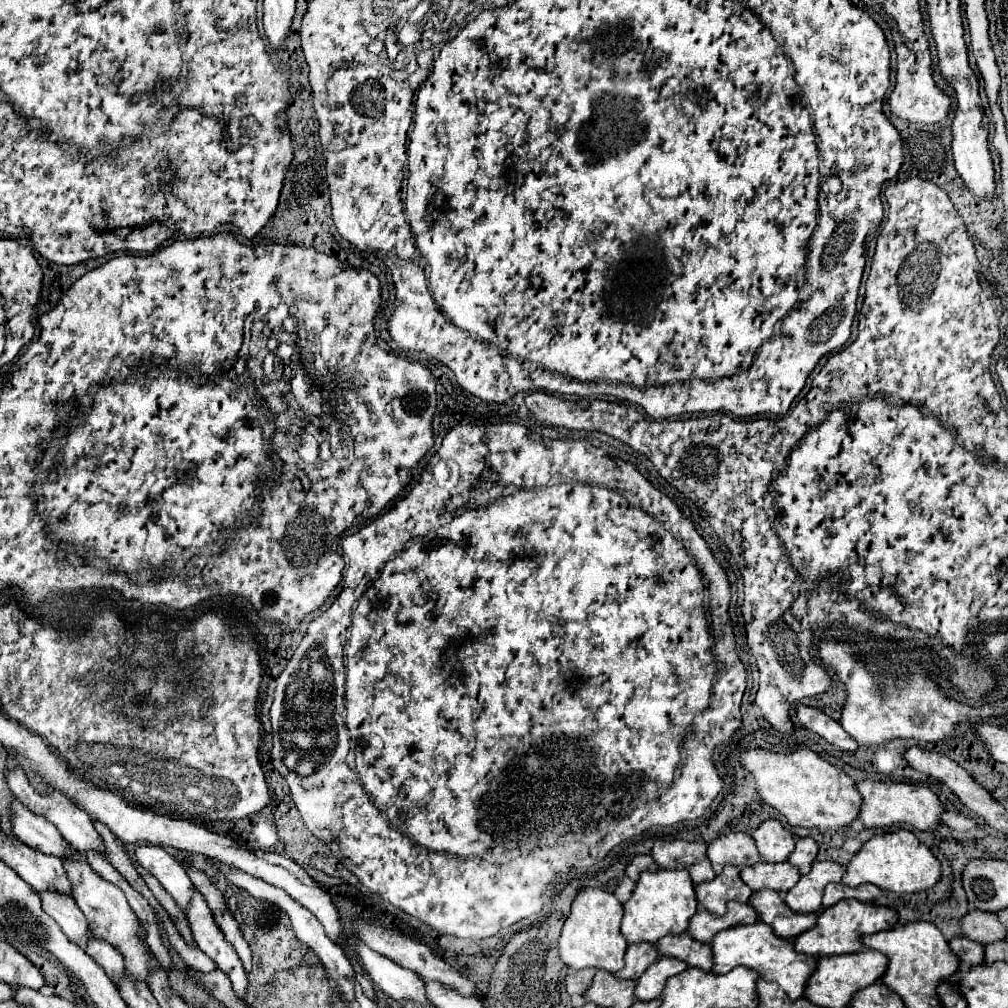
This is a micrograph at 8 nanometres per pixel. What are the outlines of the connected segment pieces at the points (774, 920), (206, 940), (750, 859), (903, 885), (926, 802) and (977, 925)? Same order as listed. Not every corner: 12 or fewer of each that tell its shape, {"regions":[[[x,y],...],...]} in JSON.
{"regions":[[[773,889],[753,893],[749,905],[775,935],[793,939],[815,925],[817,913],[799,915]],[[205,899],[187,907],[197,947],[231,979],[245,1003],[245,969],[235,949],[215,927]],[[727,833],[709,843],[717,875],[727,863],[741,869],[761,861],[747,833]],[[911,831],[873,835],[843,883],[915,893],[941,877]],[[861,781],[865,827],[933,831],[943,811],[925,785]],[[971,911],[959,919],[963,935],[987,945],[1005,939],[995,913]]]}

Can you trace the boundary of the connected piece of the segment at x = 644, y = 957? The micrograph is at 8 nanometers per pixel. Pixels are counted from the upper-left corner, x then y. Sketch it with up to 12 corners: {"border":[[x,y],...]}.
{"border":[[651,943],[627,947],[617,979],[639,979],[659,955]]}

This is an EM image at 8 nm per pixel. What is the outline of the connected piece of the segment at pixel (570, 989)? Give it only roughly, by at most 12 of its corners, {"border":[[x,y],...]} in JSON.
{"border":[[579,969],[565,977],[567,993],[583,993],[595,969]]}

